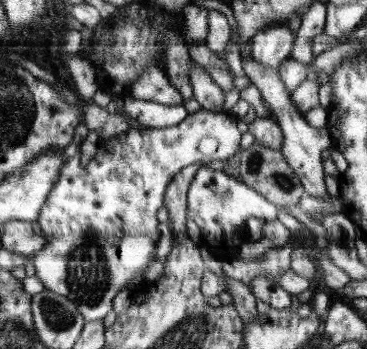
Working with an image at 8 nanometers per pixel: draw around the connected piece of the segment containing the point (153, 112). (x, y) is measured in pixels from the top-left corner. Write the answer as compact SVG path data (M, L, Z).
M132 96L123 98L123 110L130 118L135 118L144 128L166 128L178 125L190 114L182 105L163 105L149 100L138 100Z

